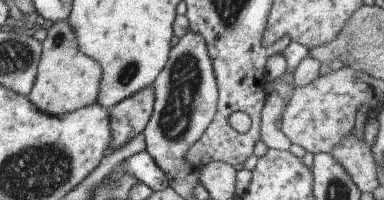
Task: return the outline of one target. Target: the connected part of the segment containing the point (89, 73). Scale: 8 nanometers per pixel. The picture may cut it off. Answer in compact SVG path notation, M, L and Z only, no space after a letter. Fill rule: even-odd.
M68 20L58 21L46 30L46 38L41 43L41 54L34 83L28 95L25 96L32 103L32 107L36 107L40 113L60 117L95 102L100 75L102 75L102 69L98 63L80 53Z

